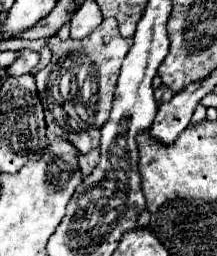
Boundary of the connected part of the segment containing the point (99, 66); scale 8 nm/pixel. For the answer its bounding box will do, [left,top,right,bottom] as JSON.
[34,19,132,155]

